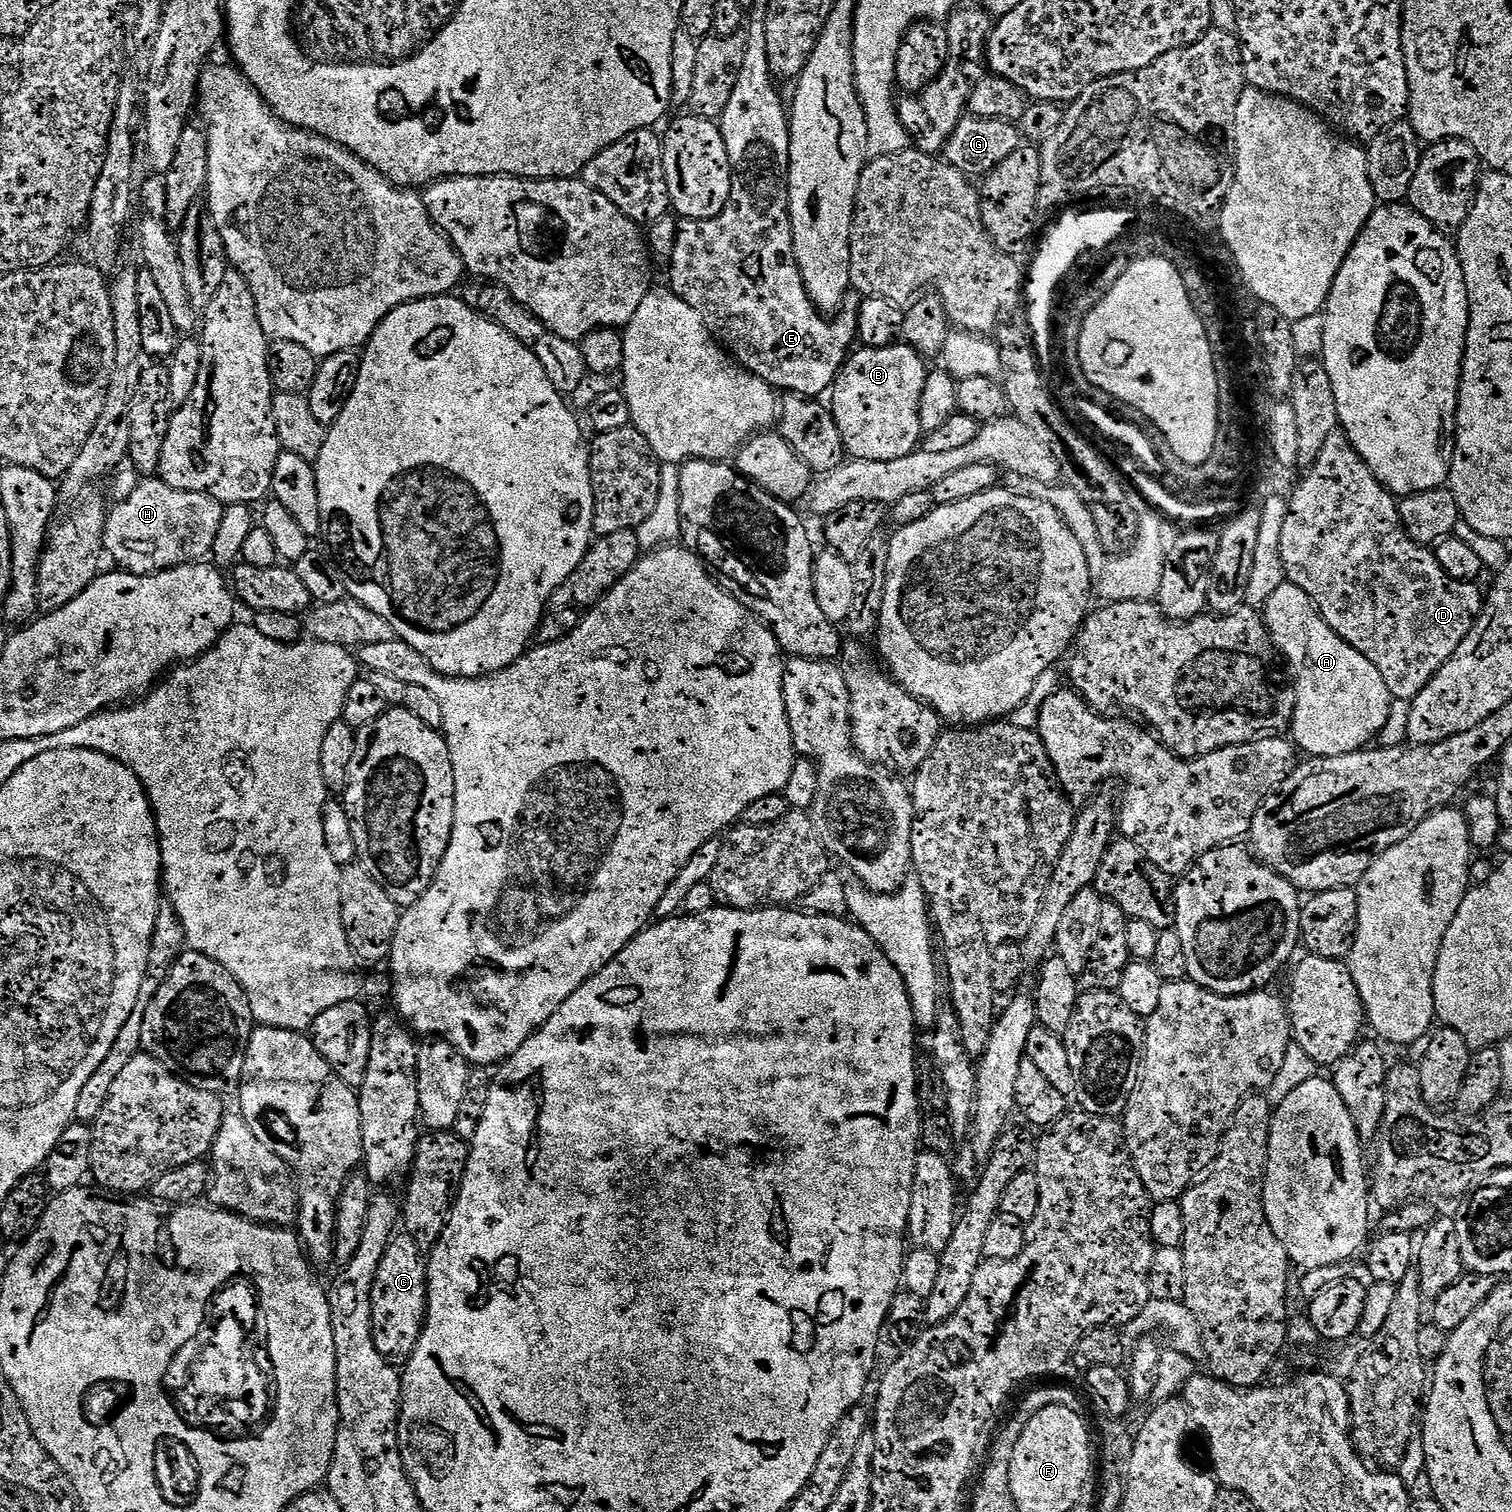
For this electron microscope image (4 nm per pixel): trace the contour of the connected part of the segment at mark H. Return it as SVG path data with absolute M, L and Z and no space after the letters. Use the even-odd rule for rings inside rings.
M148 478L144 482L145 484L138 485L116 509L112 508L107 513L105 553L109 557L112 555L123 571L133 572L135 576L149 576L155 572L165 572L168 568L203 561L212 551L214 538L218 538L218 526L222 526L225 505L204 490L189 490L184 486L171 488L159 478Z

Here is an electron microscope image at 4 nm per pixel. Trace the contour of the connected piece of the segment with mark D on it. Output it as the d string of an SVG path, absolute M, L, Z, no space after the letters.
M1338 430L1334 434L1330 434L1330 438L1326 438L1326 446L1322 446L1322 454L1318 454L1312 467L1307 469L1303 475L1300 485L1293 490L1292 496L1287 497L1288 513L1282 527L1281 542L1282 566L1285 567L1284 579L1287 583L1298 586L1298 590L1306 590L1306 594L1312 599L1313 606L1320 611L1322 619L1342 639L1350 642L1350 646L1354 646L1354 650L1366 654L1366 658L1370 658L1370 662L1374 662L1374 666L1378 666L1393 701L1407 700L1410 702L1423 690L1426 682L1430 682L1430 678L1434 678L1434 674L1438 670L1442 670L1442 666L1454 654L1454 650L1458 650L1458 646L1462 646L1462 638L1466 638L1466 634L1470 634L1474 622L1480 617L1482 592L1476 589L1475 583L1458 582L1454 578L1450 578L1450 574L1446 574L1446 570L1442 570L1442 566L1438 566L1435 551L1408 536L1400 521L1397 497L1384 488L1382 482L1378 482L1378 478L1374 478L1370 466L1366 466L1366 462L1360 457L1358 450L1354 450L1350 438L1344 435L1343 431Z

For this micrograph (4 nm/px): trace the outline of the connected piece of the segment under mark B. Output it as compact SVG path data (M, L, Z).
M903 342L885 348L861 347L844 361L830 389L830 411L851 459L889 462L918 448L922 440L919 402L930 371L926 365L925 358Z

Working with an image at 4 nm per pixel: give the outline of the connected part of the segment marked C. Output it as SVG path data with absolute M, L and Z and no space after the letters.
M406 1234L393 1235L390 1246L386 1246L386 1254L382 1254L382 1262L378 1266L378 1274L374 1278L372 1291L372 1333L374 1346L378 1346L378 1354L386 1358L398 1370L403 1369L418 1346L418 1338L424 1329L424 1319L428 1317L428 1264L426 1253Z

